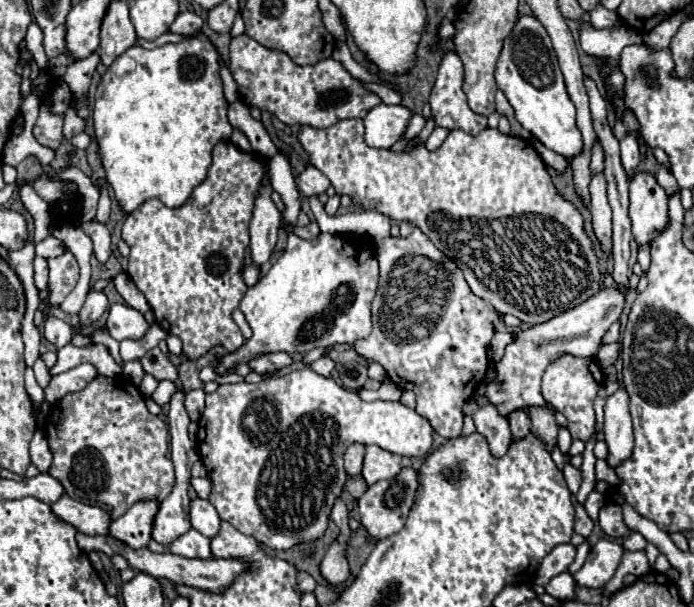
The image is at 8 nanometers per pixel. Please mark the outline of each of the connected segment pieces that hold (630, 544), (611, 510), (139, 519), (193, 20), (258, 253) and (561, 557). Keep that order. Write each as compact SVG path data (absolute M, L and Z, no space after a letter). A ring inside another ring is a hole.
M633 532L629 537L623 540L623 547L626 550L636 551L644 550L648 542L646 539L638 532Z
M608 502L602 510L600 510L600 526L602 530L608 534L608 536L628 536L630 530L626 528L624 524L624 518L622 518L622 510L616 502Z
M140 502L134 504L124 516L116 518L108 526L108 536L124 542L130 548L144 548L150 542L152 520L158 510L158 502Z
M182 12L182 14L178 14L178 18L172 22L170 32L172 32L172 34L190 36L190 34L198 32L200 28L202 28L202 20L200 20L200 16L196 16L194 12Z
M266 176L260 196L256 198L254 218L250 222L250 256L256 266L264 266L270 260L270 254L278 238L280 222L282 222L280 212L270 200L270 192L272 192L272 186Z
M558 544L540 564L538 574L536 574L536 584L544 586L548 584L550 578L562 574L568 570L568 566L574 562L576 556L576 548L572 544Z

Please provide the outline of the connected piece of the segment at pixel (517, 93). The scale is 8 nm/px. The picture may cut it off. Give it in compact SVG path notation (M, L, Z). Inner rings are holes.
M518 16L512 32L504 38L504 48L496 64L496 86L504 92L514 108L516 120L546 148L568 156L576 156L582 148L580 130L576 128L576 108L568 100L564 78L546 28L534 16Z

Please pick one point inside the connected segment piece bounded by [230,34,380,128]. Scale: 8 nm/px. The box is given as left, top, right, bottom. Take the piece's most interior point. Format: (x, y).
(320, 95)

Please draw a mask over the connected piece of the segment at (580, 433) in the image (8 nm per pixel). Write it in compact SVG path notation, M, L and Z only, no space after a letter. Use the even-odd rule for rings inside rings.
M566 354L548 364L544 378L542 378L542 394L544 394L544 400L554 410L562 412L568 418L568 430L570 430L572 438L588 442L588 438L594 434L592 402L594 402L602 382L604 382L604 374L598 368L596 360L592 360L592 358L578 358L578 356Z

